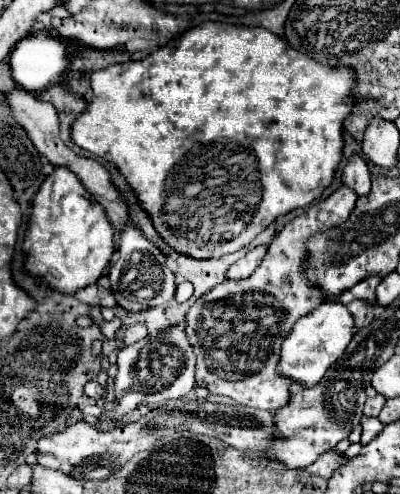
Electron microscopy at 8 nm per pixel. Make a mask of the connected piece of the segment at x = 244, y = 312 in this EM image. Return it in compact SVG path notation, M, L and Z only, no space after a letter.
M349 187L337 189L327 199L309 207L289 221L273 239L257 271L241 281L223 281L199 297L187 313L187 337L197 355L197 385L213 395L225 395L237 403L279 411L289 405L289 387L293 379L277 371L281 345L301 315L327 301L323 289L307 277L307 241L315 233L327 233L345 223L355 207L357 195Z

